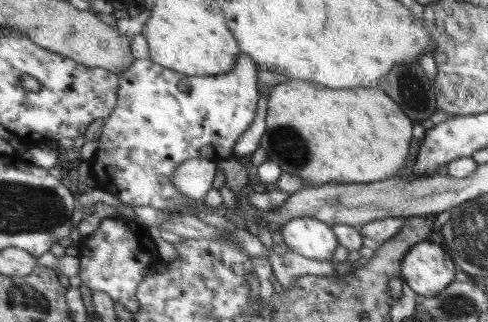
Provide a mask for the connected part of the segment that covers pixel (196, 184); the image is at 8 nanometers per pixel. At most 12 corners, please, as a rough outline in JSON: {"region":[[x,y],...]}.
{"region":[[201,158],[181,162],[172,188],[203,200],[217,167]]}

